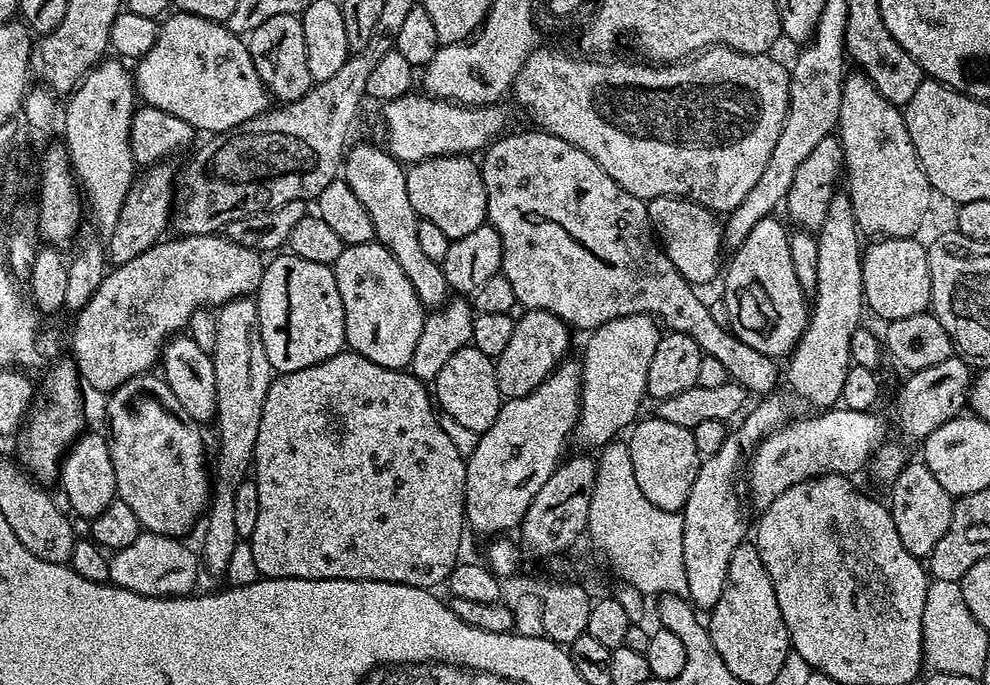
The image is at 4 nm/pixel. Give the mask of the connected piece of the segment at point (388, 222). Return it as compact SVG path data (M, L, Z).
M353 143L347 149L346 159L342 165L342 178L348 183L350 190L354 190L358 202L362 202L362 206L366 206L366 214L370 214L370 218L374 222L375 243L381 244L383 248L390 250L390 254L394 254L394 262L398 262L398 266L402 266L402 274L406 274L406 278L410 278L410 284L414 286L414 294L418 294L420 303L424 305L425 309L435 310L444 307L450 299L450 289L444 277L443 267L437 261L431 260L418 243L420 217L417 216L414 206L410 206L410 194L406 194L405 165L383 147L380 149L375 148L372 144L355 144Z

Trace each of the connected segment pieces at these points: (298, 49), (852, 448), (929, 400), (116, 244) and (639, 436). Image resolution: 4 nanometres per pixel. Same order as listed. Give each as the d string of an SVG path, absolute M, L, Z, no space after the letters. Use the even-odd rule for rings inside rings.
M274 14L274 18L266 18L262 26L247 33L246 43L250 50L250 58L254 58L254 70L258 70L258 78L262 78L269 97L280 102L291 102L302 98L313 86L310 66L306 66L306 38L302 30L302 22L297 14Z
M843 406L833 407L831 410L812 414L809 420L796 420L785 422L774 429L770 435L765 436L755 448L752 449L746 460L746 496L756 510L763 510L778 498L778 494L786 494L790 486L798 486L798 482L806 482L815 476L847 476L852 472L864 472L868 467L873 452L880 447L880 420L875 411L855 412Z
M953 354L948 360L930 366L928 369L913 371L908 376L909 380L901 386L900 393L896 396L896 408L900 411L900 424L904 427L905 434L913 436L916 442L923 442L930 433L938 430L938 426L950 422L965 411L968 403L968 390L972 387L974 376L971 371L968 373L968 368L963 362L965 363L959 355Z
M161 162L145 167L133 179L126 194L126 202L122 202L122 214L118 214L118 222L107 233L106 260L109 265L125 264L130 262L130 258L138 258L138 254L160 243L167 233L164 231L169 231L170 221L174 215L174 180L172 184L170 165L171 163Z
M659 418L642 420L631 429L632 437L626 440L634 478L642 494L646 494L658 510L680 512L686 506L686 498L690 498L690 486L694 486L702 459L698 446L694 446L694 434L691 428L674 426L674 422Z

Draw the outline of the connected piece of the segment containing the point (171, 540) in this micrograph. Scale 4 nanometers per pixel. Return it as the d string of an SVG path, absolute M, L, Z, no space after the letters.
M141 531L130 546L115 549L108 556L108 580L118 588L125 588L143 596L186 596L193 591L196 575L202 564L183 539Z

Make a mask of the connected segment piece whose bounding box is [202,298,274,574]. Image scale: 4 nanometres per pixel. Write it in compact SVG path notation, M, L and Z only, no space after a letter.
M241 298L239 300L230 300L227 304L219 305L216 312L216 325L218 326L218 342L214 342L214 350L211 352L212 361L214 362L214 382L216 383L216 414L214 417L214 425L220 431L220 449L216 452L216 464L214 460L214 483L210 488L210 503L206 509L206 521L208 520L208 529L204 532L204 556L202 552L202 564L205 569L208 568L212 572L227 573L228 563L230 562L230 554L234 554L234 546L241 543L242 537L238 534L238 530L234 530L234 494L238 490L238 486L244 480L249 479L250 473L253 471L252 455L254 454L254 446L258 442L258 422L262 422L262 406L266 402L266 394L270 390L274 379L274 373L270 366L270 358L266 358L266 346L262 346L262 330L258 322L258 310L256 309L255 299Z

